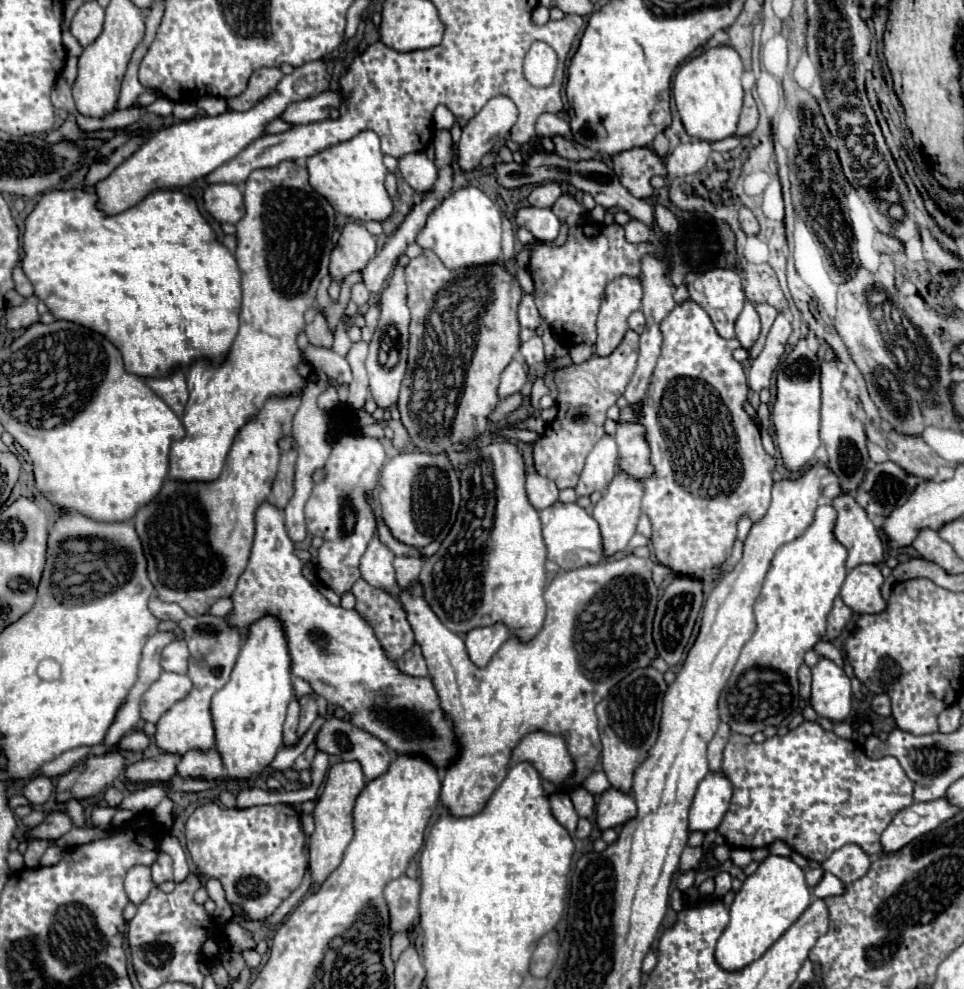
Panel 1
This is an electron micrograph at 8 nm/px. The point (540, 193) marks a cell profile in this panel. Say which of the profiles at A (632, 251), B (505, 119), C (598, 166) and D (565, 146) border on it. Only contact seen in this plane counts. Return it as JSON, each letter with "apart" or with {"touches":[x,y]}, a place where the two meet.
{"A":{"touches":[557,199]},"B":"apart","C":{"touches":[554,182]},"D":"apart"}

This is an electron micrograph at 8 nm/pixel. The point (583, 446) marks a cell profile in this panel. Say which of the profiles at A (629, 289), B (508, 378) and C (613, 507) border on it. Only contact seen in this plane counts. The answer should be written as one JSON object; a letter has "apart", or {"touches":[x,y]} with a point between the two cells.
{"A":{"touches":[614,349]},"B":"apart","C":"apart"}

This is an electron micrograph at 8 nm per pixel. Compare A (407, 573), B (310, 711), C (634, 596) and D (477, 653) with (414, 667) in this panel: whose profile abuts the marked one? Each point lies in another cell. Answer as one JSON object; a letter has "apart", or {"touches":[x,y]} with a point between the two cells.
{"A":"apart","B":"apart","C":{"touches":[423,656]},"D":"apart"}

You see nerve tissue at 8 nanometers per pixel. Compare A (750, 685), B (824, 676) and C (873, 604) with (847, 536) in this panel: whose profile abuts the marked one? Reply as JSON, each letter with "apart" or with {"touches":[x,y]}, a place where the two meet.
{"A":{"touches":[836,537]},"B":"apart","C":{"touches":[861,564]}}

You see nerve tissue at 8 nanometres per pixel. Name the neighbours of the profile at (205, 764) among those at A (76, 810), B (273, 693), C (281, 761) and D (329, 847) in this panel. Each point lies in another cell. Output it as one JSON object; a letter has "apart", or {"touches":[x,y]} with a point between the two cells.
{"A":"apart","B":{"touches":[221,759]},"C":"apart","D":"apart"}

